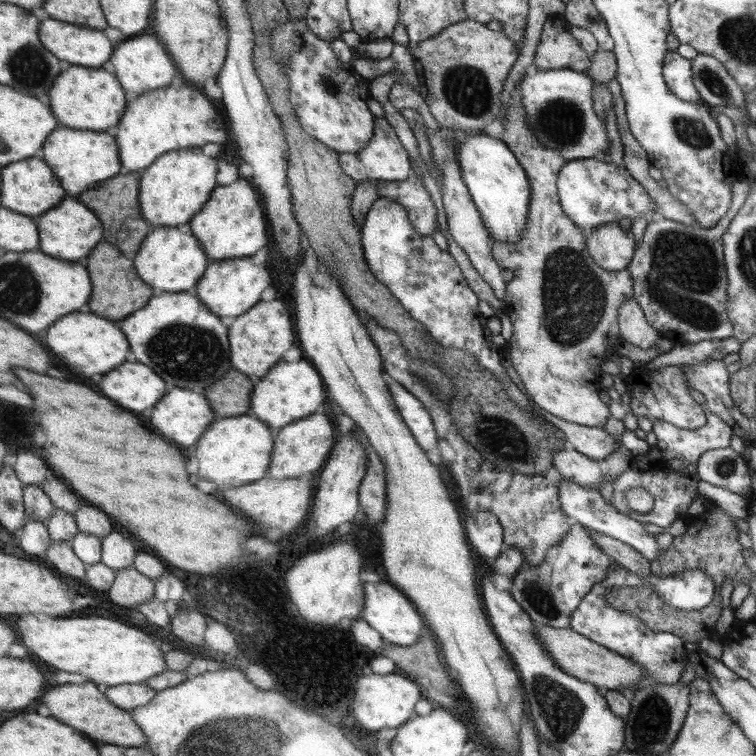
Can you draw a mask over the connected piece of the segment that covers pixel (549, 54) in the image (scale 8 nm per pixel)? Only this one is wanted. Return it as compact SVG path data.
M559 14L548 15L535 47L533 70L570 69L586 72L591 63L585 47L574 38L572 26Z

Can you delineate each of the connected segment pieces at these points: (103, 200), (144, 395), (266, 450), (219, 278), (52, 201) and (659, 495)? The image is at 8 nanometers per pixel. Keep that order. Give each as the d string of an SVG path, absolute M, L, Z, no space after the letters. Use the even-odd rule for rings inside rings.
M141 172L120 173L117 177L110 178L86 190L76 198L86 204L86 207L96 213L105 225L105 242L112 243L130 258L137 256L146 238L153 232L154 227L141 211Z
M134 360L134 362L122 363L118 366L118 370L114 370L114 374L106 374L106 378L102 378L98 388L102 390L102 394L106 394L106 398L114 398L114 402L118 402L118 406L122 406L124 410L144 412L164 397L166 394L164 382L165 379L161 378L153 368L150 370L145 363Z
M250 415L218 417L205 430L193 447L192 455L198 462L196 470L202 480L210 480L218 488L239 487L267 476L276 444L270 426L260 418Z
M250 258L224 259L222 262L214 261L207 267L193 292L214 315L241 317L259 304L260 294L270 286L270 282L270 272L262 266L254 266Z
M32 157L1 168L1 207L37 218L60 205L68 196L65 187L46 160Z
M710 412L706 414L706 426L696 430L686 430L686 427L674 426L672 422L657 421L655 431L658 444L651 446L649 453L633 455L631 467L618 475L613 484L612 506L646 525L656 524L662 528L668 528L676 520L687 520L687 510L692 499L700 495L697 489L700 480L697 473L698 459L708 450L728 448L731 443L733 428L718 415ZM639 486L654 497L653 509L646 514L632 512L626 502L625 492Z

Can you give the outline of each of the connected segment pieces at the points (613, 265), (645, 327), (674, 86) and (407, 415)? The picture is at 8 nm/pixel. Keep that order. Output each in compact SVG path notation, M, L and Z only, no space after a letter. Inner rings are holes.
M618 223L598 226L587 233L587 238L593 259L612 272L626 269L637 250L631 230L624 230Z
M634 298L626 300L621 306L621 316L618 317L621 338L624 341L644 348L652 348L663 336L646 320L644 312Z
M677 50L670 51L664 62L665 82L678 98L686 102L701 102L693 81L693 63L682 57Z
M390 380L389 387L401 417L409 425L413 437L422 447L426 446L426 450L431 451L437 448L440 442L434 429L434 423L421 399L406 390L406 387L397 380Z

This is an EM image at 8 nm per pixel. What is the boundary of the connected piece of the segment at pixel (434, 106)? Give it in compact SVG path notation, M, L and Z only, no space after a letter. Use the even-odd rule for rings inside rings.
M467 18L422 41L411 53L418 74L418 88L440 126L480 130L502 115L501 92L520 56L505 31L494 31Z

